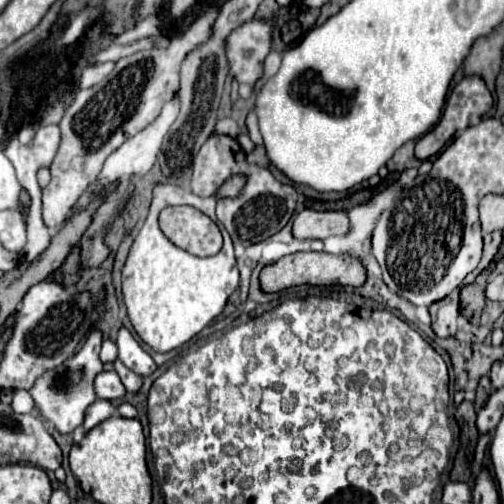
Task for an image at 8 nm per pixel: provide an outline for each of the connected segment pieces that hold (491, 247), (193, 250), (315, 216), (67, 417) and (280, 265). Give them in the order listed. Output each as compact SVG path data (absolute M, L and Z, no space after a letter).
M492 232L492 234L484 234L484 256L482 256L482 260L480 260L480 264L478 264L478 268L474 270L474 272L470 272L466 278L464 278L464 282L462 282L462 286L466 286L466 284L470 284L470 282L474 282L474 278L494 260L494 256L498 254L498 248L500 248L500 244L502 244L502 232Z
M168 206L158 220L164 236L192 256L206 258L220 252L220 230L206 214L190 206Z
M302 210L294 218L292 234L296 240L304 238L320 238L346 234L350 230L350 218L346 212L318 212L318 210Z
M98 330L90 332L86 344L82 346L80 352L70 356L64 364L46 370L34 386L28 390L30 396L34 398L34 404L38 408L38 414L44 416L60 434L72 434L76 428L82 426L86 410L90 404L96 402L96 392L94 392L94 378L102 372L102 362L98 358L102 344L102 336Z
M300 252L300 254L288 254L280 258L278 262L264 266L260 272L260 286L264 292L280 292L284 288L296 286L296 284L314 284L314 286L330 286L330 284L342 284L342 286L362 286L366 282L366 268L360 260L348 256L348 254L328 254L328 252Z

